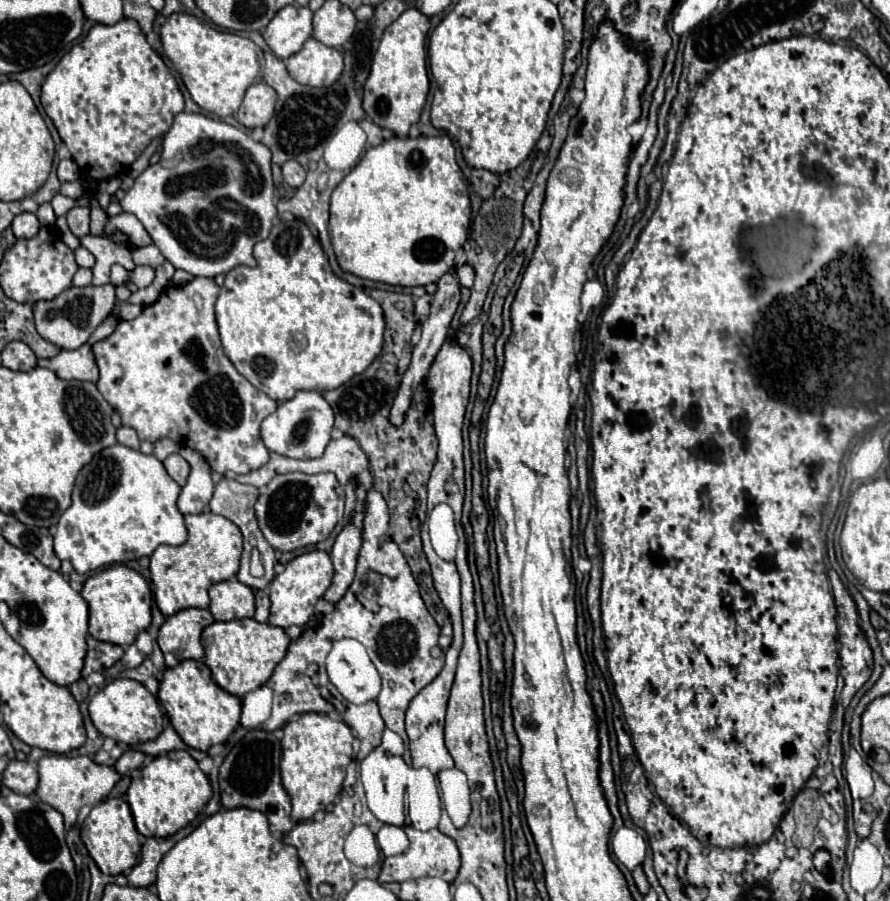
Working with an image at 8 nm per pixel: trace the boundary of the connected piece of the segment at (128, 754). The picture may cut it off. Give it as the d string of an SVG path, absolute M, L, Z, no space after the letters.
M126 750L118 762L114 764L114 768L120 772L120 774L128 774L130 770L136 770L136 768L142 768L146 760L146 754L142 754L140 750Z

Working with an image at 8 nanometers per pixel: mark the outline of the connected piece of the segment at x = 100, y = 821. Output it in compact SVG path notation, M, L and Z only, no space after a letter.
M106 798L104 802L98 802L90 814L82 822L82 842L86 844L90 856L98 864L98 868L104 874L122 874L124 870L136 866L140 862L140 840L138 830L134 826L134 818L130 812L130 806L122 798Z

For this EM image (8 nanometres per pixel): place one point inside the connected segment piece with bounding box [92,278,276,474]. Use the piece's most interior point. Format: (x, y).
(165, 371)

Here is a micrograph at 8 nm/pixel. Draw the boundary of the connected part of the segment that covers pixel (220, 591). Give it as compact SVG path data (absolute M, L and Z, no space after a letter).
M224 580L210 588L210 612L214 620L236 620L254 616L254 592L238 580Z

